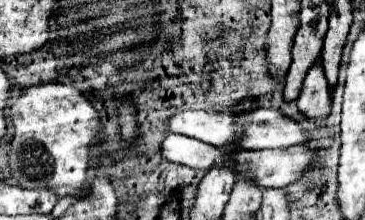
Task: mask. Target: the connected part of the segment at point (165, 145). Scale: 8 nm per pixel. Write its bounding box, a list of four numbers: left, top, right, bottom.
[160,134,228,170]

